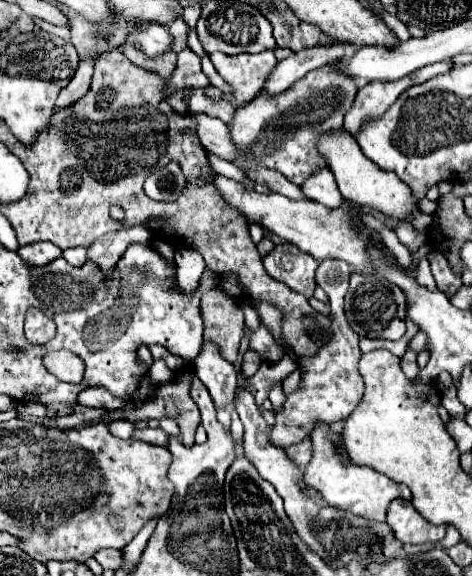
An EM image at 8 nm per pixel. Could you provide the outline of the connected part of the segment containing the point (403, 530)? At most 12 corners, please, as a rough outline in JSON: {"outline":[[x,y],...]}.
{"outline":[[395,500],[387,524],[403,544],[439,542],[447,526],[427,522],[411,502]]}

